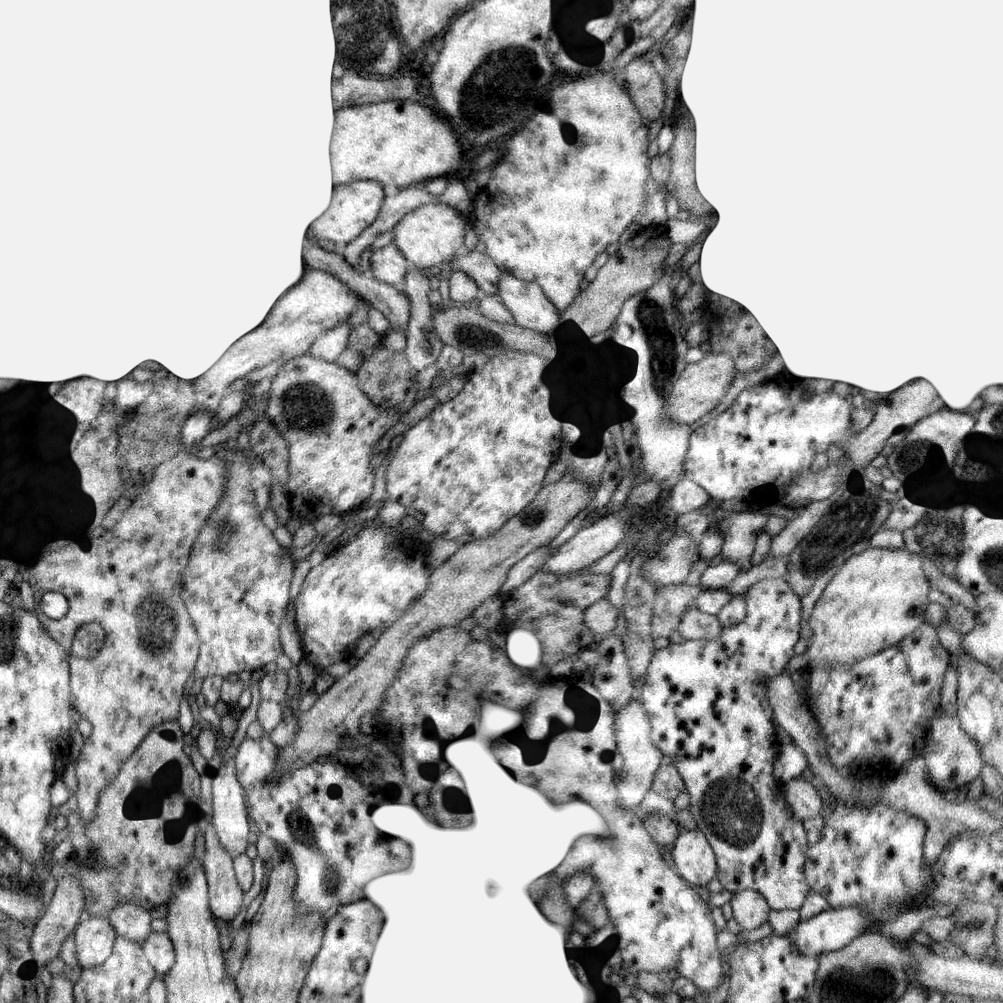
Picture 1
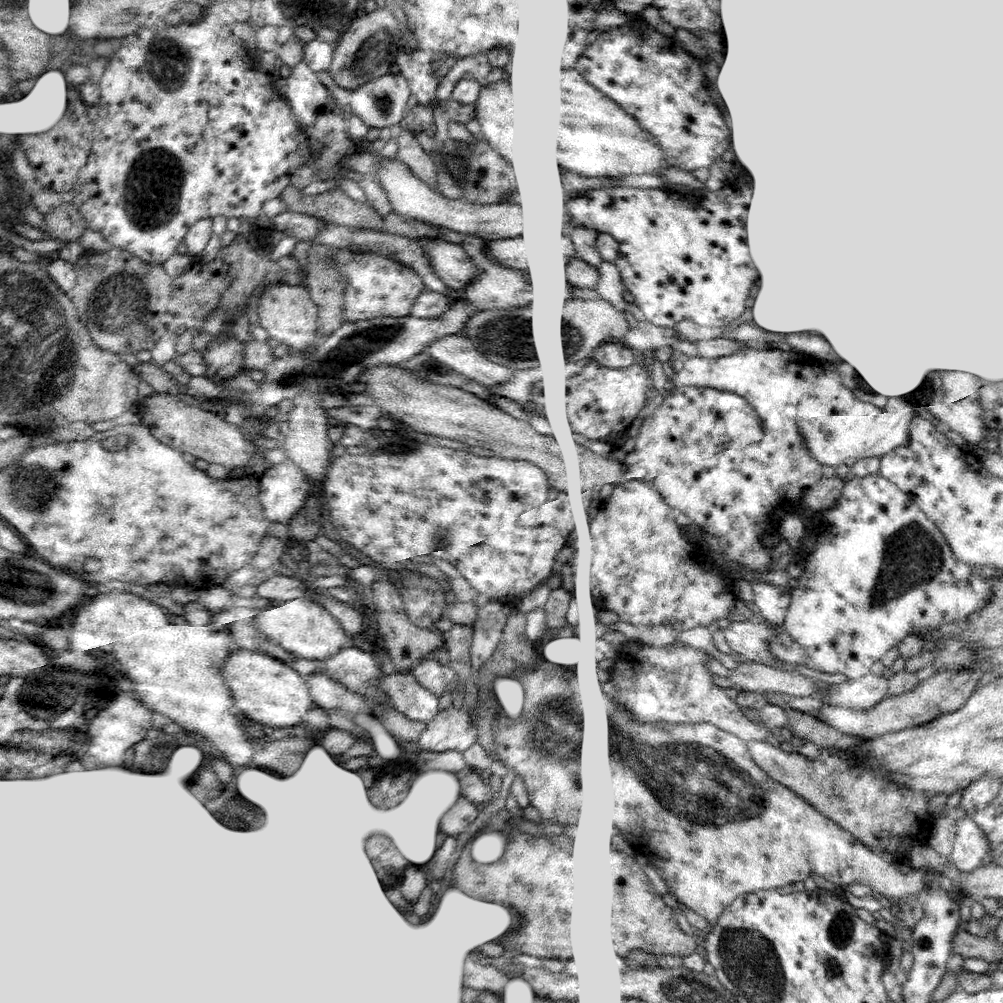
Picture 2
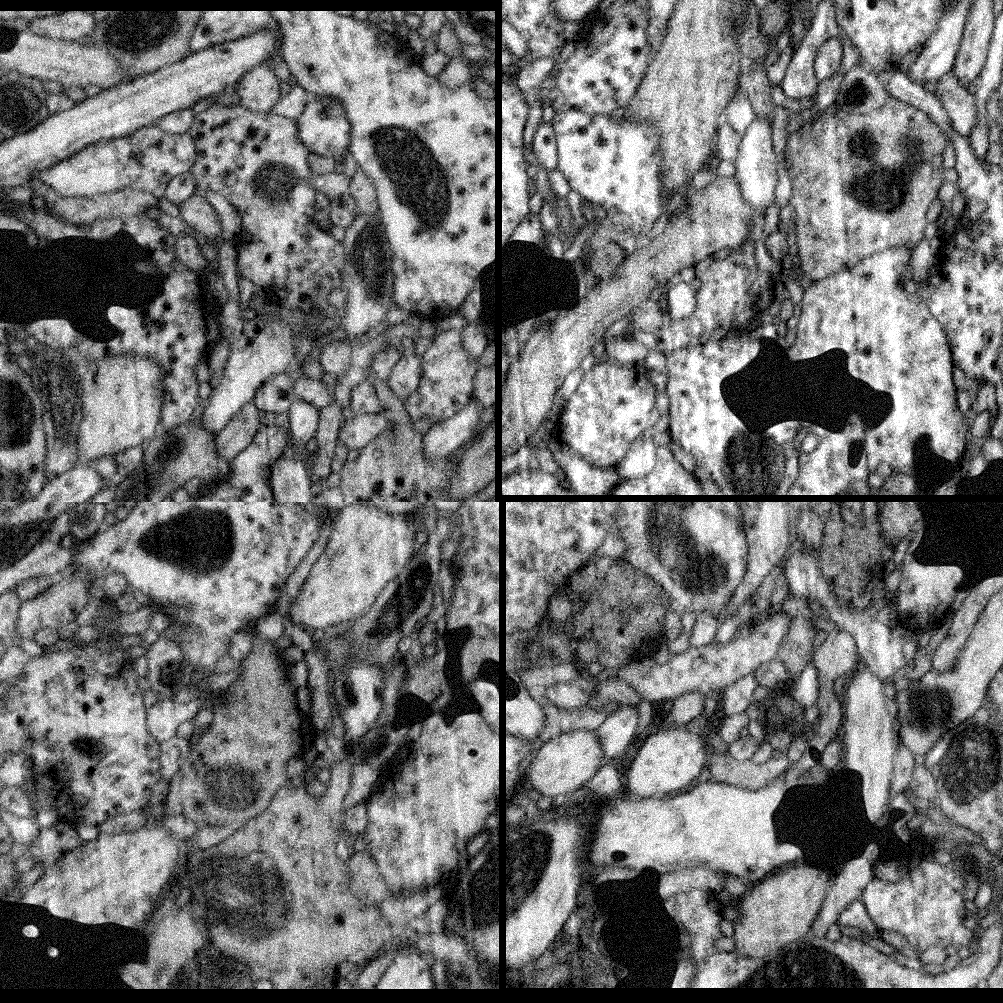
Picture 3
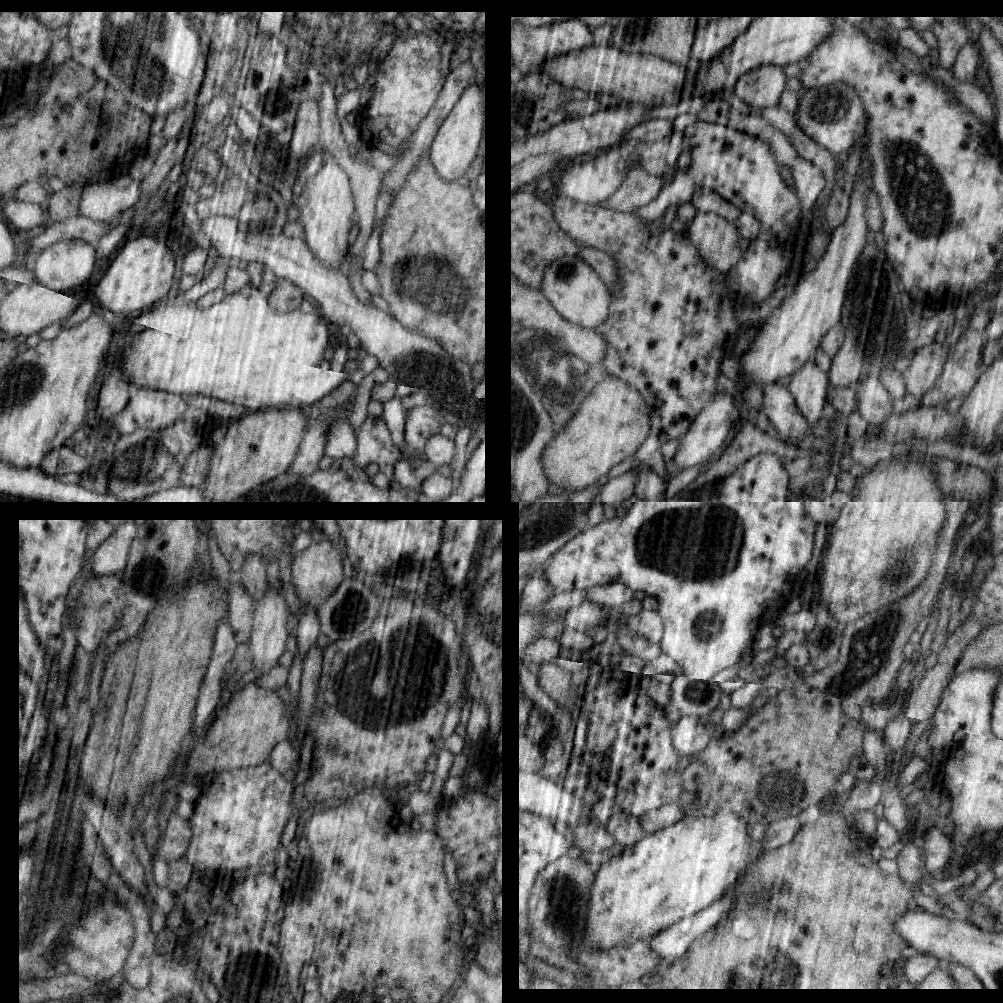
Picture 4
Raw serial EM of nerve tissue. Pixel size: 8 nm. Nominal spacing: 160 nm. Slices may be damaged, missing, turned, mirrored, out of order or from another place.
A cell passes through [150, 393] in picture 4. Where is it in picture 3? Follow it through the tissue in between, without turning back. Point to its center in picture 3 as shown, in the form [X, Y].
[667, 886]

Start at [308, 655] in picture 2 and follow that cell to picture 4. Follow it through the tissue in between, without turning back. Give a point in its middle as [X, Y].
[48, 299]

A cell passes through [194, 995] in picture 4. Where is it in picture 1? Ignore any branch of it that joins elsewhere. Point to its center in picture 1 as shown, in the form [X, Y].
[334, 437]

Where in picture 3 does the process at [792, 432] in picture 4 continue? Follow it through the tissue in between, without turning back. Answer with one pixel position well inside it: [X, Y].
[277, 395]

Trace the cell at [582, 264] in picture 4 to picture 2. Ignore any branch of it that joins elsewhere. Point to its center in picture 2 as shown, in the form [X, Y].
[683, 5]

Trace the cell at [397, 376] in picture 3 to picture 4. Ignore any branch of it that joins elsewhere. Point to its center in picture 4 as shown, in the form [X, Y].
[922, 372]

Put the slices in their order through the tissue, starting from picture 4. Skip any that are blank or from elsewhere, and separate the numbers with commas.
4, 3, 1, 2

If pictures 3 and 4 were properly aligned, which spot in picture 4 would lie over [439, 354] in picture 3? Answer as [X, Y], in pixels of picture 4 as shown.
[940, 356]

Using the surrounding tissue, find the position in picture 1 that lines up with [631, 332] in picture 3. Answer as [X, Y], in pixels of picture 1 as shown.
[319, 670]

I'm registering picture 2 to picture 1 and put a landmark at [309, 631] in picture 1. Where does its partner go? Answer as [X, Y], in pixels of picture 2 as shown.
[671, 599]

